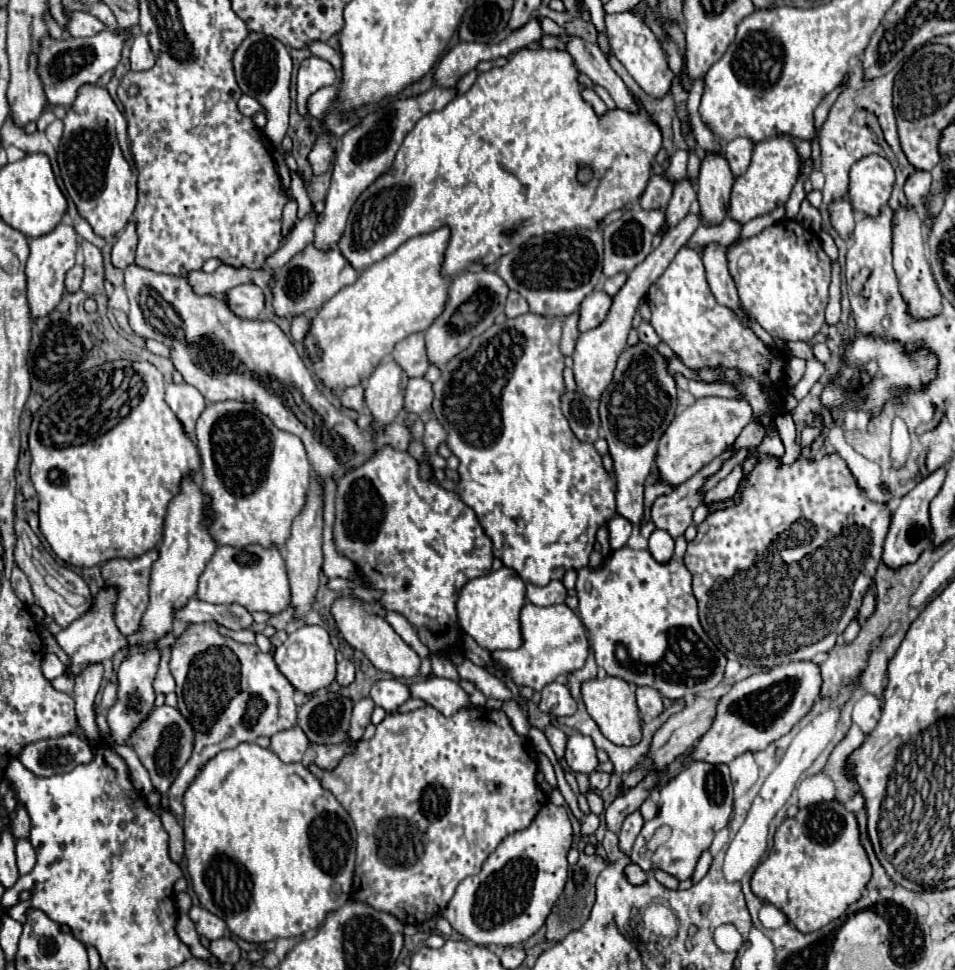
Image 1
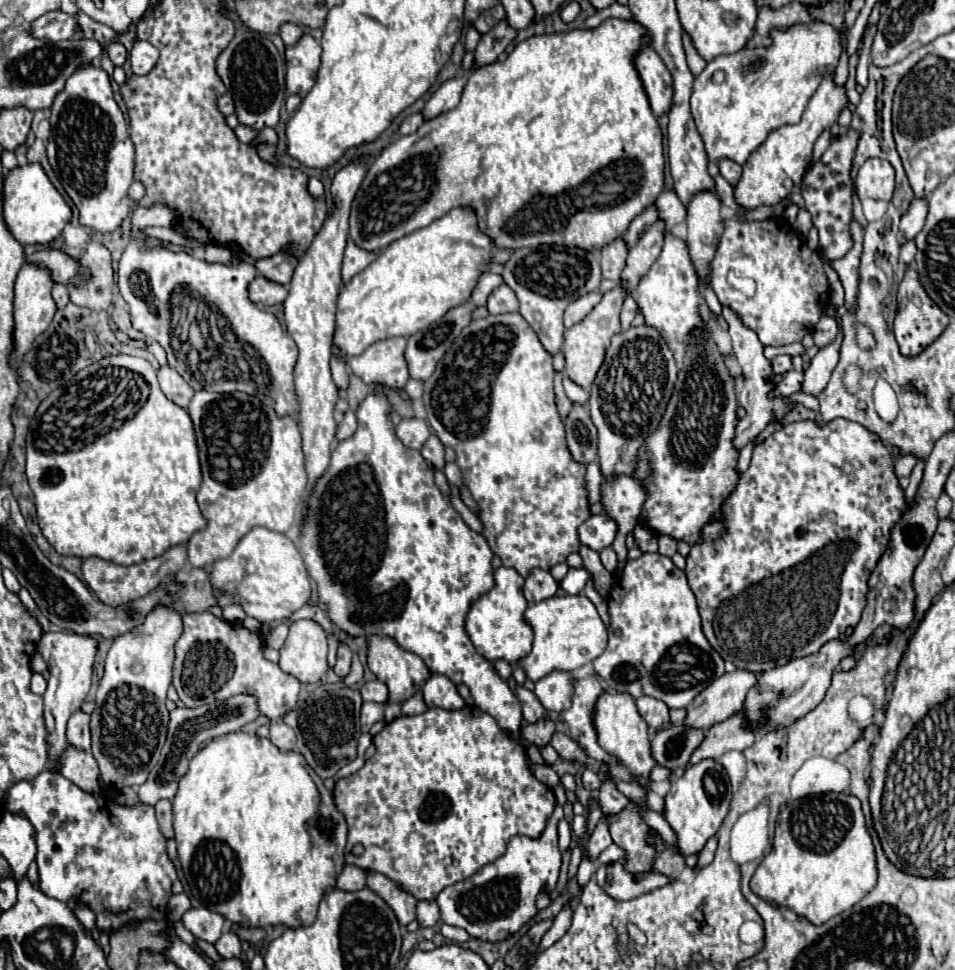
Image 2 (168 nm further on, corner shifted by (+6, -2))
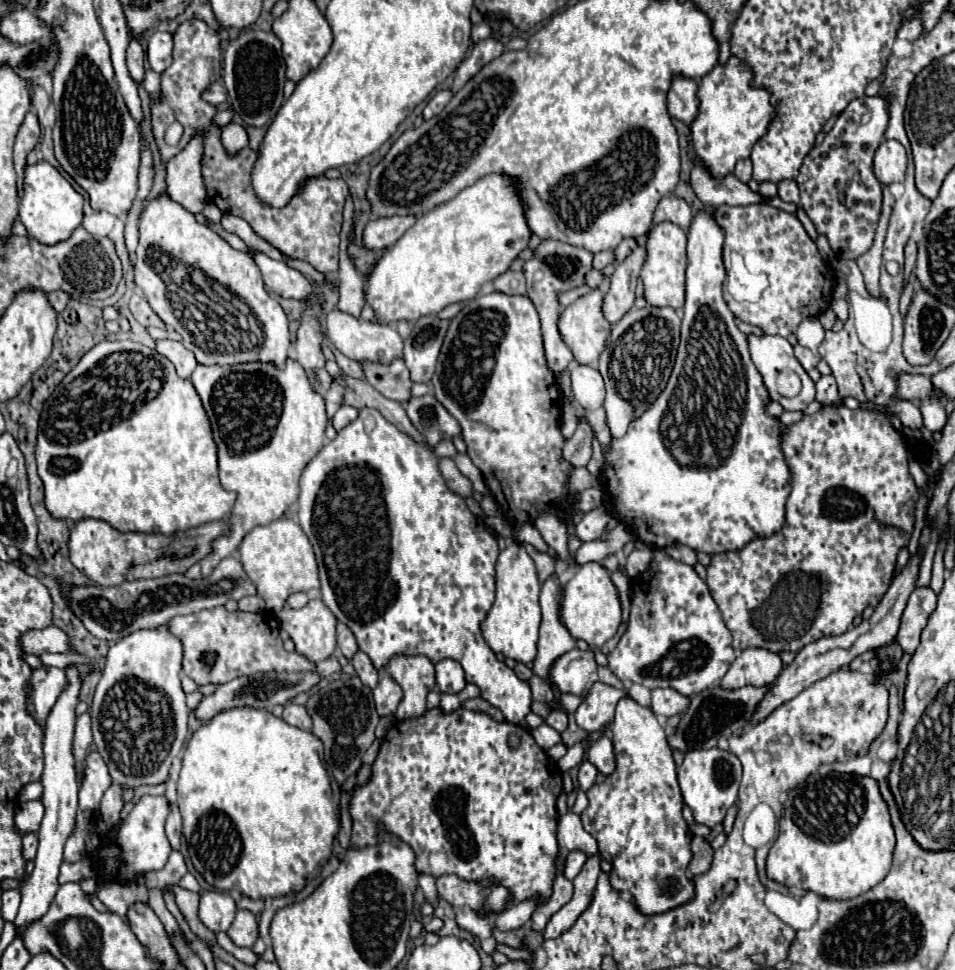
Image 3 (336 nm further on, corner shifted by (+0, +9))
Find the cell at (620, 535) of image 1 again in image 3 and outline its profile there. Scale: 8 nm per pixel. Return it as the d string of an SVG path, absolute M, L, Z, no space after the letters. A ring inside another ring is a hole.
M596 508L588 514L584 514L584 518L578 522L576 526L576 536L582 540L582 542L590 542L590 540L598 540L604 530L606 530L606 524L610 522L610 512L606 508Z

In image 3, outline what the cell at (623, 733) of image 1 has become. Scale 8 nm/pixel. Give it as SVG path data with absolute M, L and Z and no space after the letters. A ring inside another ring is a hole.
M628 696L620 698L620 702L616 704L614 722L610 724L610 736L616 752L616 772L610 774L602 784L592 786L586 792L590 804L582 812L582 824L584 830L596 838L602 858L614 866L610 874L612 888L618 892L630 890L640 912L660 914L688 902L694 890L692 880L686 878L686 866L692 858L692 852L688 824L682 818L684 802L676 780L674 756L656 714Z

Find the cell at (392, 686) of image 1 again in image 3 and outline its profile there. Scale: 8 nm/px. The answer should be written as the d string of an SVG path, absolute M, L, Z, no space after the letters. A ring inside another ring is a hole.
M356 652L356 658L352 658L352 666L354 666L358 678L364 682L364 686L376 688L376 684L380 680L380 672L374 668L372 660L364 652Z

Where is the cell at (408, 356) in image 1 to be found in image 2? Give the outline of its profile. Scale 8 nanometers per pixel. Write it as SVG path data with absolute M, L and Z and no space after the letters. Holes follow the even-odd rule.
M392 337L376 341L362 355L348 357L348 367L364 383L384 383L394 389L402 389L408 381L408 367L404 361L406 339Z

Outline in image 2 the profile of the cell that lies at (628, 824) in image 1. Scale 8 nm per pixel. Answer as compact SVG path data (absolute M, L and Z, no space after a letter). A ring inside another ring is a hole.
M600 763L598 773L602 775L602 785L598 789L598 799L600 799L602 811L606 815L608 813L620 813L628 805L628 799L618 791L616 779L612 777L612 773L608 769L608 763Z

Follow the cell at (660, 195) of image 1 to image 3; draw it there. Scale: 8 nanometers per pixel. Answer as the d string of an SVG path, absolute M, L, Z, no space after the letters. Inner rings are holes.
M624 238L624 240L620 242L620 246L614 250L614 254L616 254L616 262L614 262L614 264L622 262L634 248L636 248L636 238Z

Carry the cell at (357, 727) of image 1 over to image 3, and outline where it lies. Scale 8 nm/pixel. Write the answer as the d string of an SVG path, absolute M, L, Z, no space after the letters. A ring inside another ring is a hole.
M382 670L380 672L380 682L374 688L374 702L376 702L376 712L380 716L388 716L396 712L398 702L402 700L402 690L400 686Z

